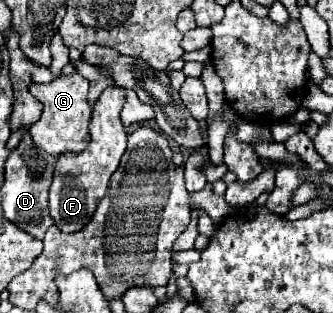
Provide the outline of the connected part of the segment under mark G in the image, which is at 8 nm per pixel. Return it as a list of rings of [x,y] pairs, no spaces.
[[[79,74],[59,76],[49,84],[31,84],[31,94],[43,104],[41,118],[29,126],[33,144],[51,156],[63,152],[81,152],[89,144],[89,124],[91,124],[91,106],[87,102],[89,80]]]

